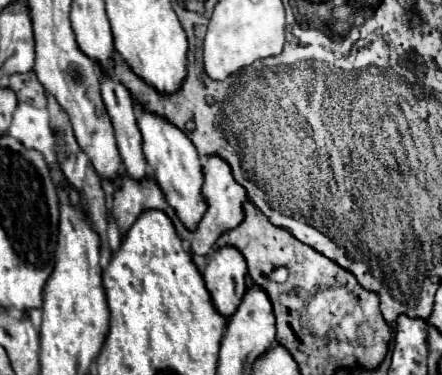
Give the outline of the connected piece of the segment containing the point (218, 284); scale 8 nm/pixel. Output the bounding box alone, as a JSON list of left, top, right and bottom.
[203,247,247,317]

